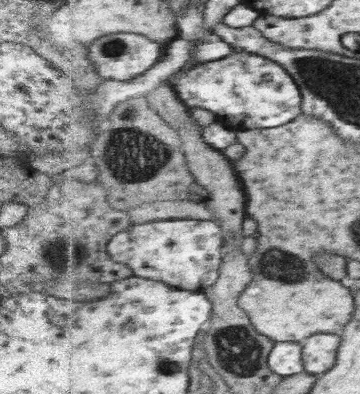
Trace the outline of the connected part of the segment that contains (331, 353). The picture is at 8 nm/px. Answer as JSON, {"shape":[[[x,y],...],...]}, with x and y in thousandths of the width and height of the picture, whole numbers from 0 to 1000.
{"shape":[[[872,848],[839,865],[847,881],[850,942],[889,954],[939,926],[942,891],[950,883],[947,848]]]}

